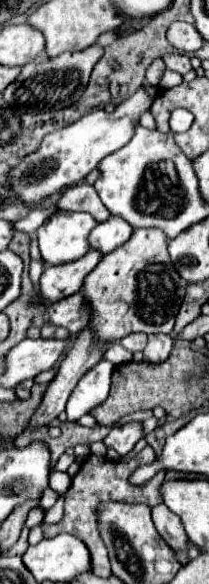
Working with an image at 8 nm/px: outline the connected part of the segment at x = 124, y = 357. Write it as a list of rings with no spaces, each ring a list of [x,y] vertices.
[[[112,343],[104,357],[108,361],[112,361],[114,365],[122,365],[122,363],[130,363],[132,361],[132,353],[128,349],[124,349],[120,343]]]

